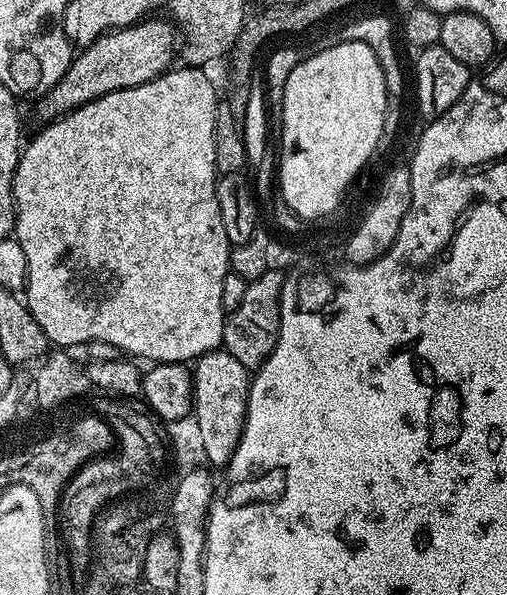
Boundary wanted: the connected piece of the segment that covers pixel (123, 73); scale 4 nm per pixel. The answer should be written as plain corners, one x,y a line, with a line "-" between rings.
157,16
146,17
140,22
134,22
132,26
109,30
106,34
101,34
89,46
78,49
73,55
73,63
69,65
67,72
63,72
59,84
55,84
55,88
51,88
46,94
36,99
37,114
45,118
41,120
62,118
83,104
91,104
91,100
99,100
111,92
142,86
166,73
174,65
173,57
176,54
178,57
179,54
179,31
172,21
164,22
161,18
153,17

